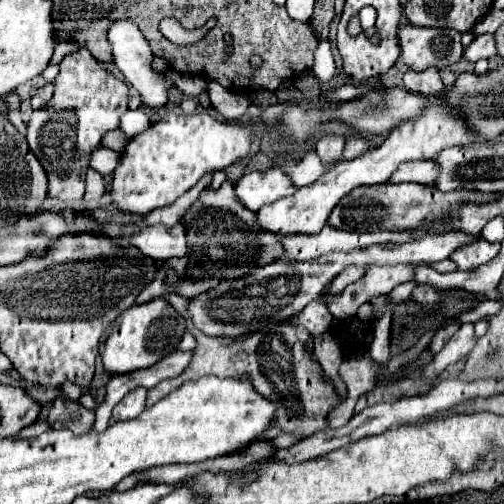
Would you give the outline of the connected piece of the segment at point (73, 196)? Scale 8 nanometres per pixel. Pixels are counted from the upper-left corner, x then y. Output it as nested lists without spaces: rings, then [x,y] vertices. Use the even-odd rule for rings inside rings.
[[[86,48],[66,54],[58,68],[54,94],[44,108],[32,112],[26,138],[30,150],[46,170],[48,196],[72,202],[80,200],[86,192],[90,154],[102,146],[100,140],[106,132],[120,126],[120,116],[128,110],[128,86],[108,72]]]

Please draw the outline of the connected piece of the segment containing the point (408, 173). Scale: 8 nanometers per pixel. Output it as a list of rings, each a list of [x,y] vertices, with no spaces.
[[[412,160],[412,162],[402,162],[388,182],[392,184],[400,184],[400,182],[432,184],[436,176],[438,176],[438,166],[432,160]]]

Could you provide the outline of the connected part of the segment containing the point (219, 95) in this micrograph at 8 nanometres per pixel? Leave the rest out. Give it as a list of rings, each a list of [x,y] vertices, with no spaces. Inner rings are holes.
[[[206,78],[206,84],[208,84],[208,94],[210,94],[210,100],[212,100],[212,106],[216,108],[218,114],[222,114],[228,122],[234,122],[234,120],[240,120],[246,112],[246,108],[250,106],[250,100],[220,86],[218,82],[214,80],[208,80]]]

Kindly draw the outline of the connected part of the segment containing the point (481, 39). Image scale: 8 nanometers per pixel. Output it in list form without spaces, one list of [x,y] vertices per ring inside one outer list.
[[[484,34],[484,36],[476,36],[472,40],[472,44],[464,50],[464,58],[470,62],[478,62],[480,58],[492,58],[496,56],[496,40],[492,34]]]

